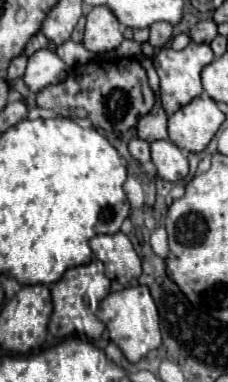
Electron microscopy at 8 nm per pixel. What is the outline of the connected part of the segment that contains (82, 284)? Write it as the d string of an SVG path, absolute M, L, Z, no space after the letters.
M98 259L90 261L88 265L78 265L66 269L64 277L52 285L52 305L54 313L50 317L48 331L57 338L70 335L84 335L88 339L100 339L104 325L96 317L96 305L110 293L110 279L104 275L102 263Z

